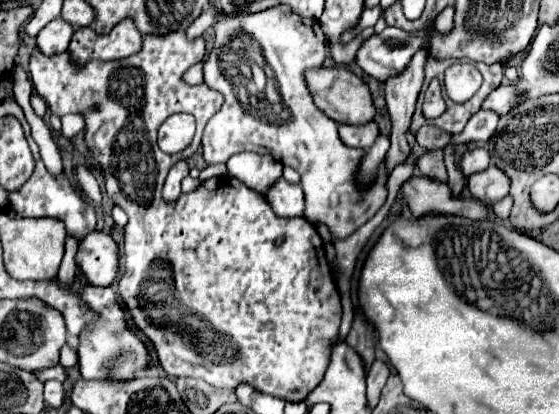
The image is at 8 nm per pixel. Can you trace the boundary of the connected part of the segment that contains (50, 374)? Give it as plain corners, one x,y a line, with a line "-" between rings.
53,366
53,368
47,368
47,370
39,370
39,372
33,372
35,376
39,376
39,380
41,382
45,382
45,380
65,380
67,378
67,374
65,374
65,370
63,370
63,366

